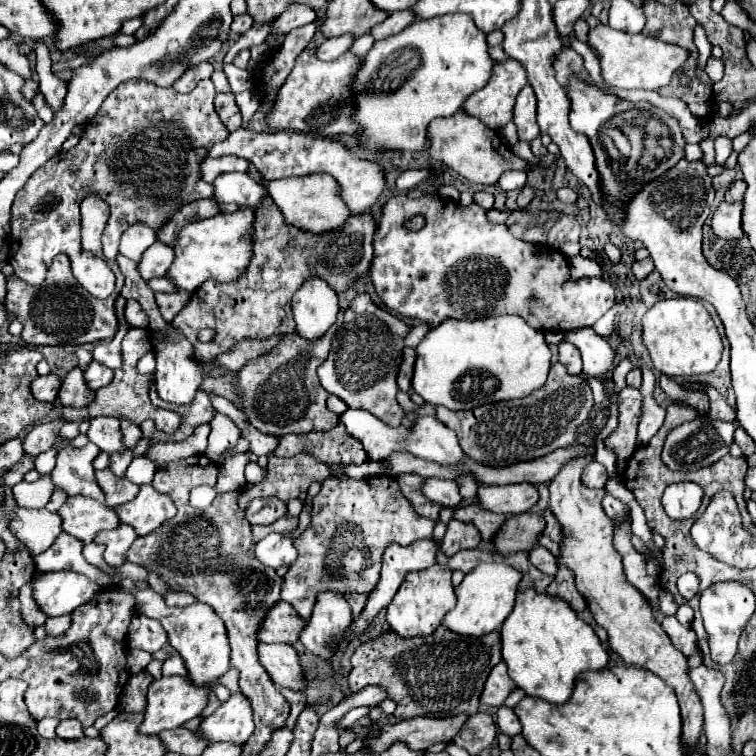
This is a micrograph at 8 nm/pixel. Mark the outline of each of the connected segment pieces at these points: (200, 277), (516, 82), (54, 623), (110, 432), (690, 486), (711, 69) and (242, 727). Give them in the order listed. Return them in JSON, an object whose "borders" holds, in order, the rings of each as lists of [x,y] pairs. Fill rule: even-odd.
{"borders":[[[[244,207],[234,213],[218,213],[210,219],[192,221],[184,225],[172,243],[176,257],[166,277],[186,293],[194,293],[208,279],[234,281],[234,277],[240,277],[252,257],[252,249],[250,249],[252,215],[254,211]]],[[[506,59],[502,63],[494,63],[490,81],[466,99],[464,113],[480,119],[490,129],[502,129],[512,121],[516,95],[526,85],[526,71],[518,61]]],[[[70,615],[54,617],[54,619],[46,621],[46,633],[48,635],[62,635],[70,625],[72,625],[72,617]]],[[[94,417],[90,419],[90,429],[88,429],[88,439],[100,447],[100,451],[114,453],[118,449],[126,449],[122,445],[122,431],[120,431],[120,421],[112,417]]],[[[681,481],[668,485],[662,497],[662,505],[670,519],[682,521],[692,517],[702,501],[702,489],[692,481]]],[[[709,57],[706,65],[706,73],[708,73],[708,77],[710,77],[712,81],[720,81],[720,79],[722,79],[722,71],[724,71],[722,60]]],[[[236,693],[226,703],[222,703],[210,717],[206,717],[196,733],[210,743],[228,741],[234,745],[244,745],[252,731],[254,721],[250,703],[242,697],[242,693]]]]}

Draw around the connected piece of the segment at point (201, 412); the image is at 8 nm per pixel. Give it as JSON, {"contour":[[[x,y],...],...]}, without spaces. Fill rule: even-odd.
{"contour":[[[152,385],[150,399],[156,403],[156,407],[170,409],[170,411],[174,411],[174,413],[178,413],[182,417],[182,425],[172,433],[172,441],[184,441],[198,425],[210,423],[214,413],[216,413],[216,409],[210,403],[210,397],[206,393],[202,393],[202,391],[196,393],[196,397],[194,397],[194,401],[190,405],[176,407],[176,405],[170,405],[166,401],[160,401],[160,397],[156,393],[156,387]]]}

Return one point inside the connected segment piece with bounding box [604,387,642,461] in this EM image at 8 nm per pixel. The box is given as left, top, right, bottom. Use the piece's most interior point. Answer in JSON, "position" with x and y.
{"position":[622,442]}

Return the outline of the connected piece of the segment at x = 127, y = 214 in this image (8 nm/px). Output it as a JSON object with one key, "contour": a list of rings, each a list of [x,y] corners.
{"contour":[[[138,79],[124,81],[120,87],[116,87],[106,97],[96,117],[84,127],[86,131],[80,139],[78,149],[74,147],[70,149],[70,153],[60,153],[58,163],[48,161],[46,165],[42,165],[28,179],[28,187],[22,187],[18,191],[12,205],[10,237],[6,237],[6,245],[10,251],[8,263],[14,267],[14,273],[30,285],[40,285],[56,253],[76,253],[80,249],[78,203],[86,193],[102,195],[102,199],[110,205],[108,225],[102,233],[102,251],[108,259],[114,259],[118,255],[120,235],[126,225],[130,225],[130,221],[142,221],[150,225],[150,229],[158,229],[158,225],[162,225],[162,221],[166,221],[166,217],[170,217],[170,213],[174,213],[178,205],[212,197],[212,185],[204,183],[200,177],[200,163],[210,145],[226,139],[226,129],[214,111],[215,96],[216,90],[210,79],[200,81],[196,89],[186,95],[176,93],[172,87],[162,89]]]}

